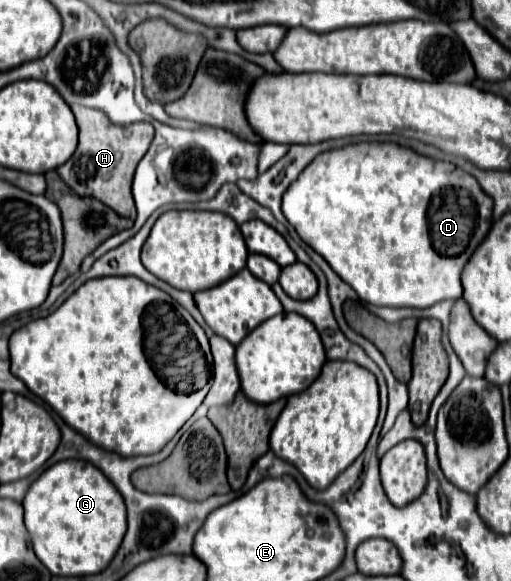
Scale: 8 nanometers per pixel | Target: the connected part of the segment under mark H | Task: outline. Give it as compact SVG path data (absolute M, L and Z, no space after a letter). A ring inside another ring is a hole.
M71 105L71 109L75 113L79 127L79 145L77 151L71 155L71 159L57 169L57 173L75 193L83 197L95 197L113 211L117 211L121 217L135 219L131 181L137 163L143 159L153 141L153 125L131 123L127 127L121 127L113 125L109 117L105 117L105 113L97 109L83 105Z

